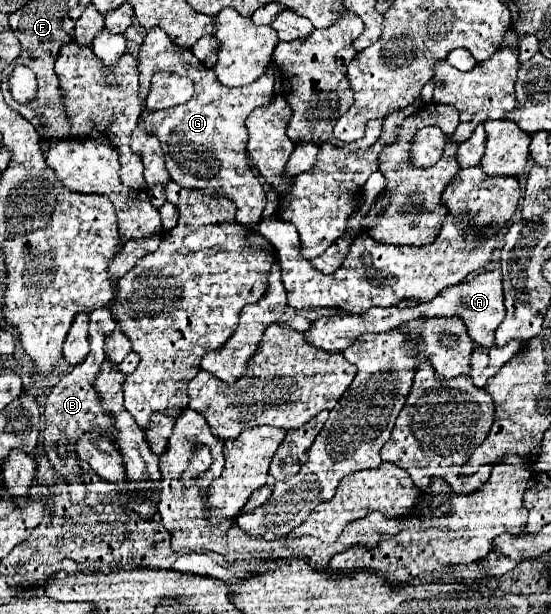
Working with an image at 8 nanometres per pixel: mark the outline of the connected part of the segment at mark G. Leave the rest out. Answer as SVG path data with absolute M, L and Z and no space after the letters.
M162 29L148 31L144 45L140 47L138 69L140 69L140 97L148 93L148 85L156 69L192 77L194 81L196 93L188 103L146 115L148 119L146 123L152 127L154 135L162 145L166 169L170 171L172 181L184 185L186 189L198 189L204 191L206 195L222 195L230 199L238 209L236 223L256 225L266 205L266 193L248 163L246 151L248 135L244 121L252 109L268 105L268 101L272 101L276 79L272 69L266 69L264 77L260 77L252 85L226 87L216 79L212 69L206 69L198 61L191 49L180 49L178 45L172 45L172 41Z

